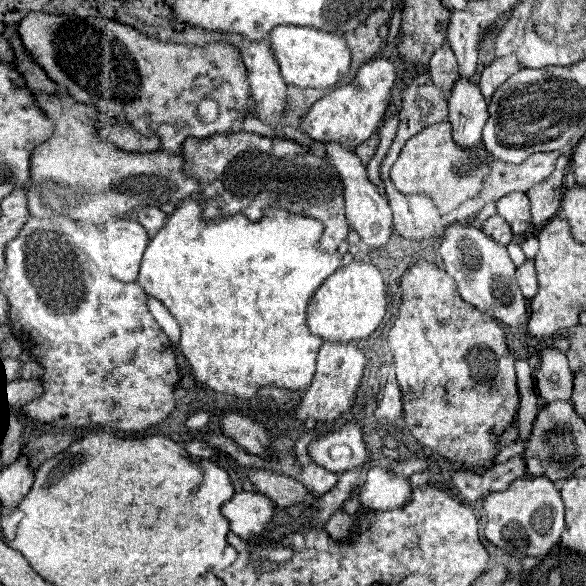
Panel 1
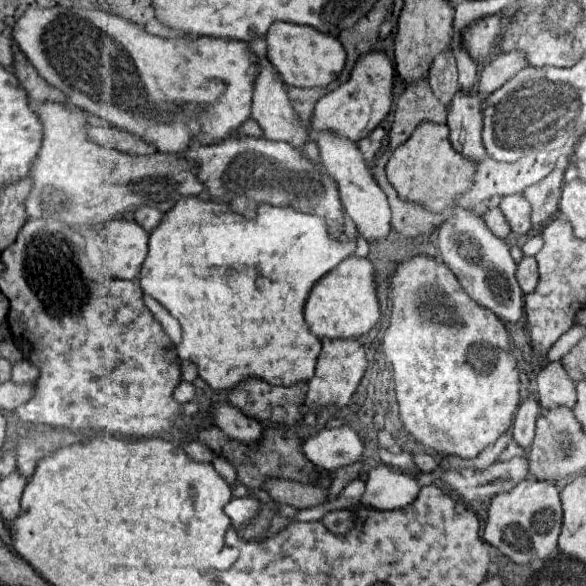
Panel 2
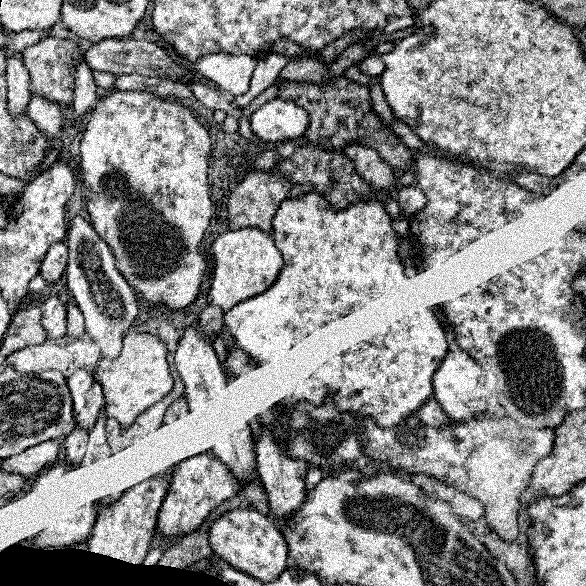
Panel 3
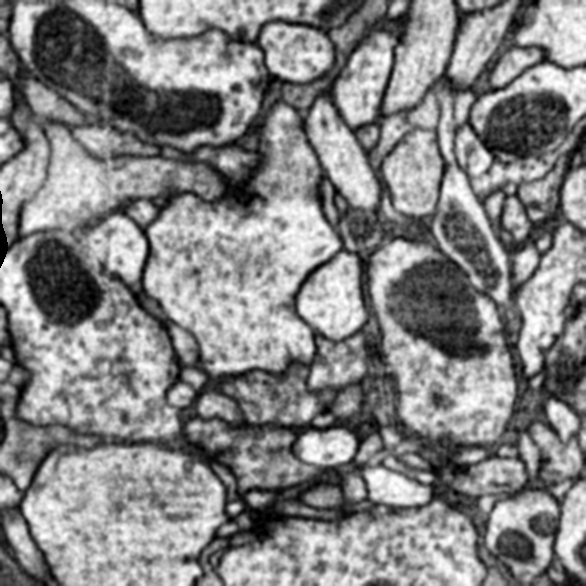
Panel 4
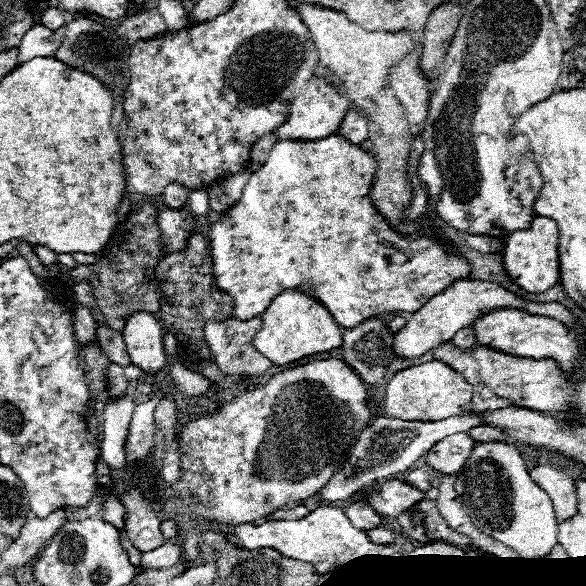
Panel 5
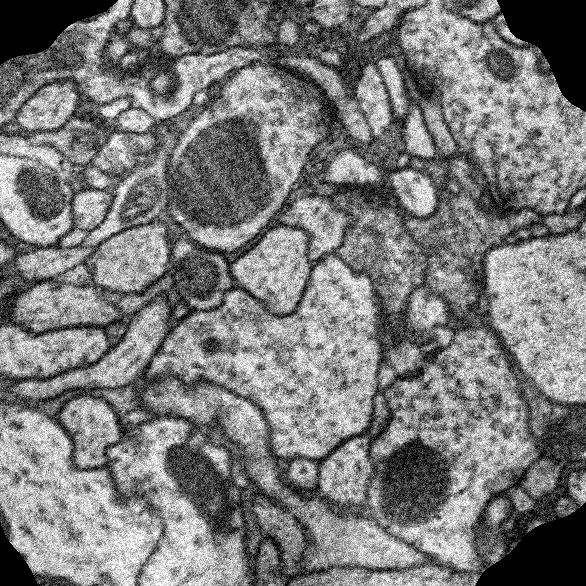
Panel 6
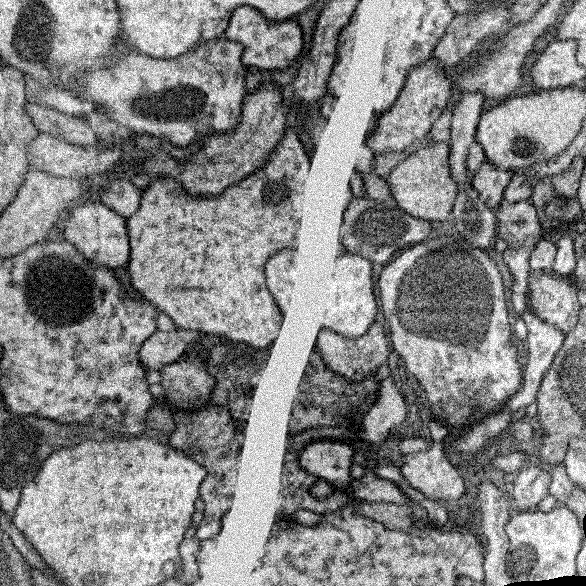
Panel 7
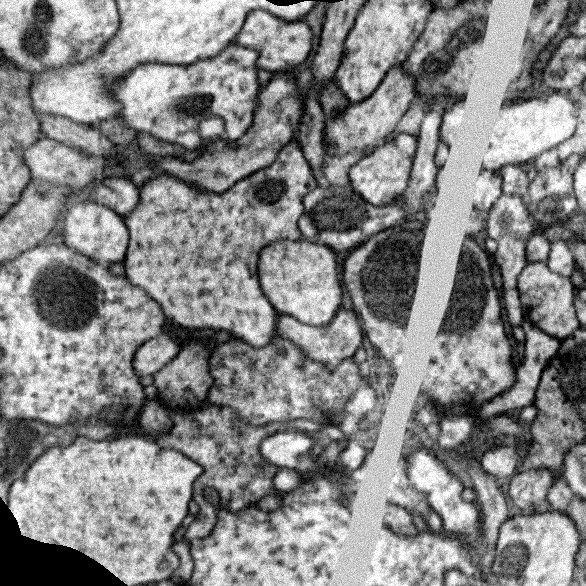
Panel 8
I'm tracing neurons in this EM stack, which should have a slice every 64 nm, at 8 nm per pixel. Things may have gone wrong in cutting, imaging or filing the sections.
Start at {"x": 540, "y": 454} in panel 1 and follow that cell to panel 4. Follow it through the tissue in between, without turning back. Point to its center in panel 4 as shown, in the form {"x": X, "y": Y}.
{"x": 560, "y": 462}

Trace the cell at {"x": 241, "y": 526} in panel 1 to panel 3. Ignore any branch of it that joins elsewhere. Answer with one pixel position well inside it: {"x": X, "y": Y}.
{"x": 372, "y": 65}

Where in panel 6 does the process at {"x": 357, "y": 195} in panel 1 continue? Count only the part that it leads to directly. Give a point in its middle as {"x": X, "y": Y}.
{"x": 125, "y": 362}

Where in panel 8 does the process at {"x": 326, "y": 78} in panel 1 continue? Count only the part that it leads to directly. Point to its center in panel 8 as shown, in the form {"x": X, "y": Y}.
{"x": 283, "y": 46}

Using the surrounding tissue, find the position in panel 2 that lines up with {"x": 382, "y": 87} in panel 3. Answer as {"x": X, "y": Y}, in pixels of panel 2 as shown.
{"x": 226, "y": 490}

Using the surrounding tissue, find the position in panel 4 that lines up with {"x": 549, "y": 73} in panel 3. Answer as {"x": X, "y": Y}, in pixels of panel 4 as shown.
{"x": 80, "y": 553}

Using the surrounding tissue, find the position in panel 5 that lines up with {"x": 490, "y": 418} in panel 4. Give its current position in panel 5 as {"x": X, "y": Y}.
{"x": 198, "y": 506}

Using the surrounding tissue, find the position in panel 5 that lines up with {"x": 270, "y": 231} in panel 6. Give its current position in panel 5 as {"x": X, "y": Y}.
{"x": 289, "y": 359}

